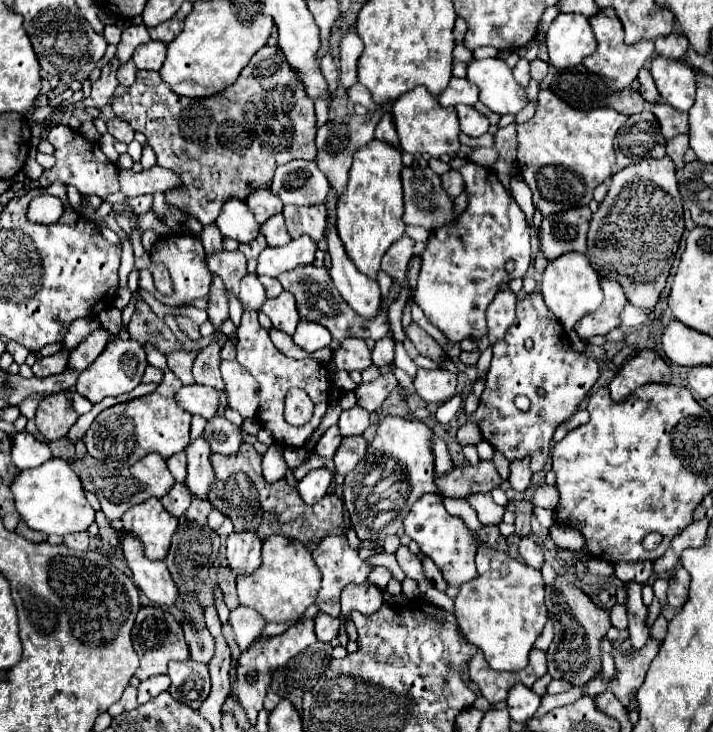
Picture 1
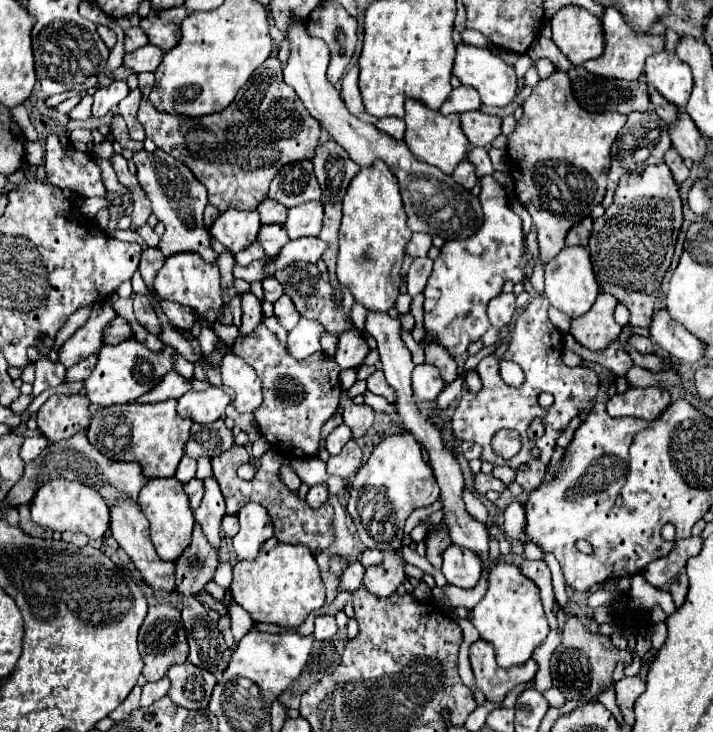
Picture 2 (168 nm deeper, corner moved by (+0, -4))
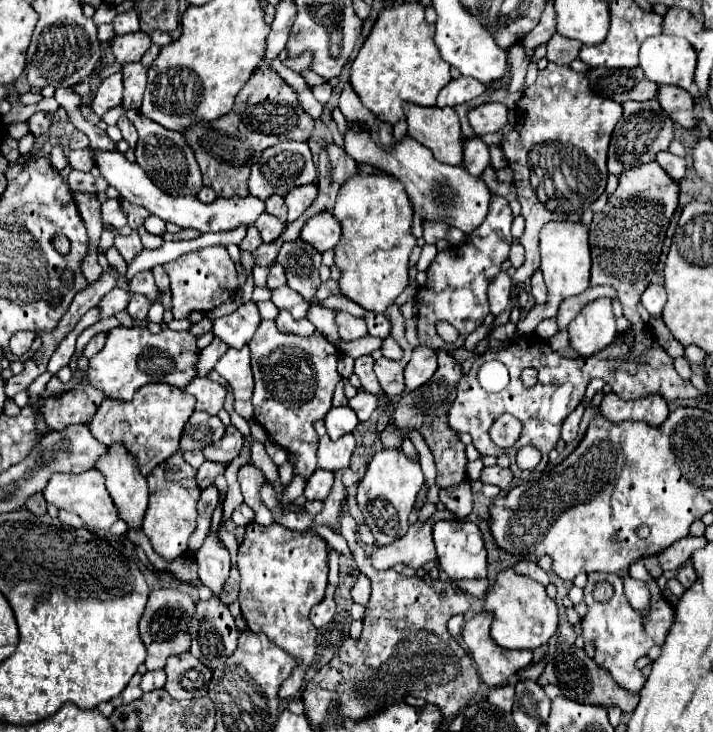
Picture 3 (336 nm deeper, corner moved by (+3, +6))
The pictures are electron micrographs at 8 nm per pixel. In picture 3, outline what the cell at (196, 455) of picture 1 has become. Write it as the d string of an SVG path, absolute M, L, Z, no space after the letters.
M210 531L204 545L196 551L198 577L212 591L214 597L220 597L224 583L230 573L230 553L216 539L216 533Z

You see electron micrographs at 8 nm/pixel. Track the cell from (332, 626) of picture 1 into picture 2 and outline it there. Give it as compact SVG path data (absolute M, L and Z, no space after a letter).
M319 615L315 619L315 639L317 641L329 641L333 635L337 633L337 625L335 625L335 617L333 615Z

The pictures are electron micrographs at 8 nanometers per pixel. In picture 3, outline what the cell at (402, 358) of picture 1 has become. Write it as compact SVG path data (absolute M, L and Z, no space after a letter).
M356 175L342 185L334 215L342 225L342 239L334 247L334 265L340 269L340 293L366 311L384 313L408 285L408 261L416 247L412 235L412 205L402 183L390 175Z

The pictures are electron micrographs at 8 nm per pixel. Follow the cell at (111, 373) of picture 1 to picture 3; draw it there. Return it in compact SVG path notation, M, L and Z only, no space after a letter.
M116 327L110 331L108 341L104 345L104 349L94 355L90 359L90 367L88 367L88 379L90 383L104 391L106 397L112 399L122 399L122 401L130 401L132 395L148 383L168 383L174 387L184 389L194 377L196 377L196 363L198 363L198 347L196 347L196 337L190 331L170 331L170 329L162 329L158 335L152 335L146 327Z

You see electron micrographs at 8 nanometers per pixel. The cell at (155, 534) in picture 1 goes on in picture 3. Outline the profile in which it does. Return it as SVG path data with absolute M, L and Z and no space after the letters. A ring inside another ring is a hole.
M178 451L174 457L154 467L154 471L148 475L148 485L150 485L150 501L142 521L142 531L146 533L154 551L162 559L174 561L178 555L182 555L188 549L188 539L192 531L196 529L196 515L198 515L196 503L202 493L202 489L198 489L196 469L192 469L184 461L182 453ZM162 471L168 471L168 473L162 473Z

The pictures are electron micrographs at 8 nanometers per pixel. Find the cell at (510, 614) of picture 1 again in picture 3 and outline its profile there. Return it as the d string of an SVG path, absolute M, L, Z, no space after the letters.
M514 569L498 573L492 591L488 593L486 611L494 613L492 639L504 649L536 649L544 645L558 629L558 605L546 595L546 587L530 577L520 577Z

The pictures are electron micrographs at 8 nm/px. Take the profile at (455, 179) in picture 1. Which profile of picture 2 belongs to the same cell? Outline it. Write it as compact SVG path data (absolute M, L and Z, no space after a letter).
M465 159L457 165L457 169L451 175L457 183L461 183L465 189L473 189L473 185L477 183L477 175L475 175L475 167Z

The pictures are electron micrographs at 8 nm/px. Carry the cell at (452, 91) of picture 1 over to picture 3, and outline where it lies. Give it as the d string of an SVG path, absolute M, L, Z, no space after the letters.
M458 77L452 79L438 95L438 107L456 107L460 103L472 101L476 97L480 97L486 91L486 87L472 79L472 77Z

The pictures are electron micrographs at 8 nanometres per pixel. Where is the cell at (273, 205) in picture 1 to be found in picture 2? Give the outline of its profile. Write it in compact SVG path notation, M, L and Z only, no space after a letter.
M263 199L263 201L259 203L257 211L259 211L259 215L261 215L261 223L263 223L263 225L285 223L285 219L287 219L287 209L285 209L281 203L273 201L273 199Z

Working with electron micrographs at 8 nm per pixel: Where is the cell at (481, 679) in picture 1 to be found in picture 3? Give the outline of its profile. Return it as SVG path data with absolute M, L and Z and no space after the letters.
M480 611L462 627L462 639L478 665L480 677L486 685L502 685L516 669L532 661L532 651L510 651L496 645L490 637L492 613Z

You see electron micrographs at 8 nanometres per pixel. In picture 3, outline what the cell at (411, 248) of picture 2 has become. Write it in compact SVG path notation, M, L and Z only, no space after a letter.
M426 221L424 223L424 239L426 243L438 243L440 239L446 239L448 233L448 225L440 223L440 221Z

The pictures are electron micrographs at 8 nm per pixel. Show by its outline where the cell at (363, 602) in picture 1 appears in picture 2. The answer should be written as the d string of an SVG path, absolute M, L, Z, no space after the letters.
M385 551L385 559L379 567L369 567L363 577L363 585L373 595L393 595L395 589L403 583L405 571L401 567L401 559L395 551Z

